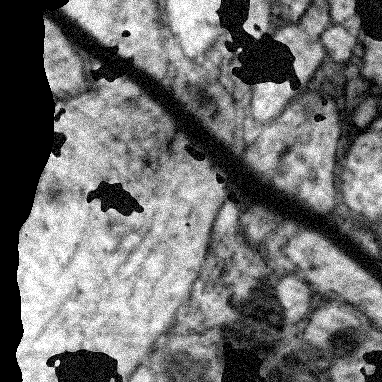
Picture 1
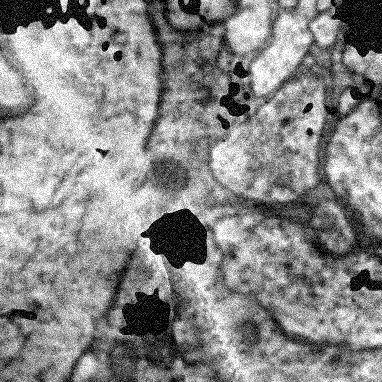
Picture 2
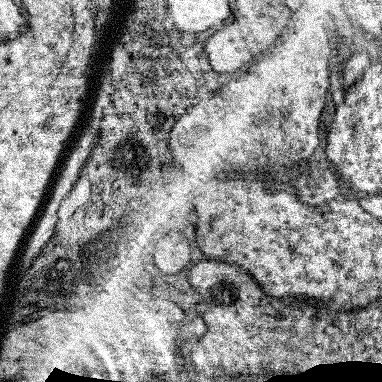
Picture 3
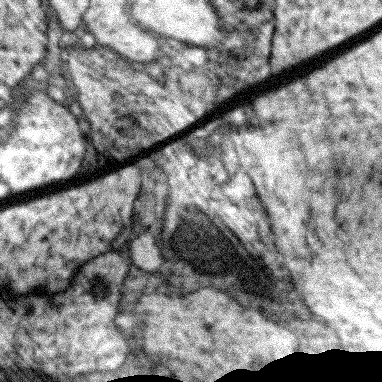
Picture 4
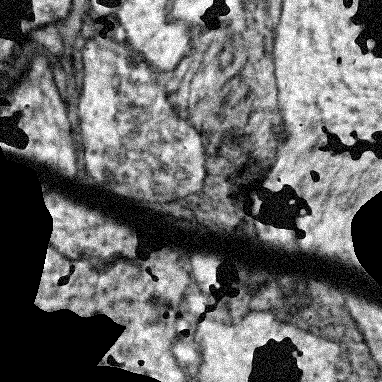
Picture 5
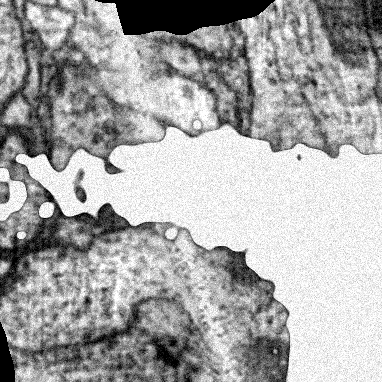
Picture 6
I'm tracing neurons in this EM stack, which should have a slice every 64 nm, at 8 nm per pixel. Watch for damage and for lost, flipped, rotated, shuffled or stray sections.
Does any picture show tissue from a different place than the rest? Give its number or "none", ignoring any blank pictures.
none

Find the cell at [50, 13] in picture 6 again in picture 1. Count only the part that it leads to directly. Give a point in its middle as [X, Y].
[340, 41]

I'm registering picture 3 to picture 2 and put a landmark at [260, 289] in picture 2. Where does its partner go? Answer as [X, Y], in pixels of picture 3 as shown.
[241, 253]

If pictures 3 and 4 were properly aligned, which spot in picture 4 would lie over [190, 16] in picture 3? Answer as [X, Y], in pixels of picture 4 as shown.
[175, 20]

